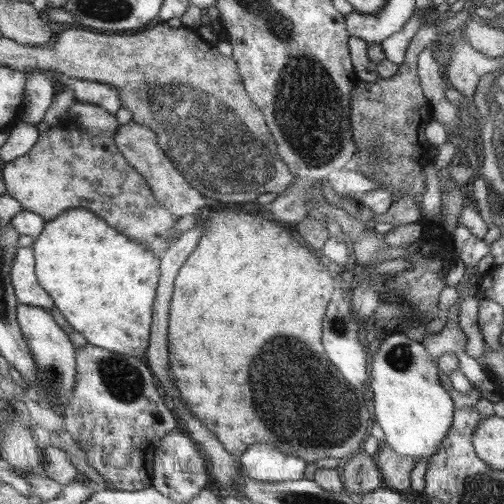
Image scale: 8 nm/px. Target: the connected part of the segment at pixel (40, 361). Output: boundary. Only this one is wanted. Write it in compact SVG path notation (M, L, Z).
M19 303L18 321L29 343L28 350L34 358L36 370L39 371L34 383L25 380L26 388L28 392L37 394L40 404L50 406L56 413L62 415L66 406L71 404L70 398L78 377L78 347L60 328L50 311L44 310L43 307Z

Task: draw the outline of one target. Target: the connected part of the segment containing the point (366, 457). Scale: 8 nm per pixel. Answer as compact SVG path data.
M365 451L356 453L354 458L349 458L340 471L344 488L357 498L364 493L369 493L384 487L383 478L376 461Z

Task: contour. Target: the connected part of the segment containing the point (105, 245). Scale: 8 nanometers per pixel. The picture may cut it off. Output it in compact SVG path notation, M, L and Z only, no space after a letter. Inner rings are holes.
M69 209L60 217L47 222L46 230L40 232L30 245L35 251L35 274L44 282L44 290L56 298L56 306L64 318L86 337L89 344L142 358L150 348L151 329L154 325L154 296L161 278L160 260L152 256L152 248L142 246L124 234L116 232L102 218L85 209Z

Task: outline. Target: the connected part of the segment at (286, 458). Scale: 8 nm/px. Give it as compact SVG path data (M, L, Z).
M270 444L249 446L240 458L242 471L248 478L266 482L304 479L306 459L288 455Z

